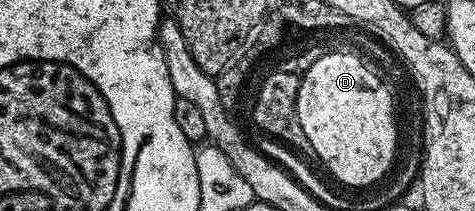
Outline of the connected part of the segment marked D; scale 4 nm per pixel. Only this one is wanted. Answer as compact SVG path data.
M327 50L322 57L317 58L312 66L308 67L306 72L301 74L299 82L299 96L296 98L296 114L299 115L300 127L304 132L306 138L312 144L314 156L317 159L322 159L322 164L339 180L342 184L347 184L347 189L361 190L370 184L376 183L384 173L389 170L394 164L394 156L398 152L400 143L400 135L398 136L398 124L394 121L394 100L390 97L390 92L386 89L386 84L361 60L358 56L353 56L350 52L334 52L334 50Z

